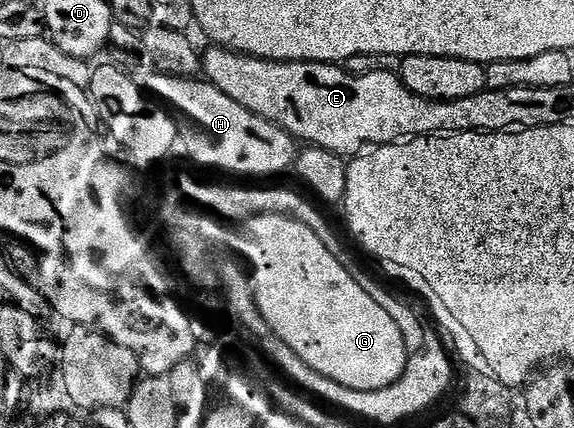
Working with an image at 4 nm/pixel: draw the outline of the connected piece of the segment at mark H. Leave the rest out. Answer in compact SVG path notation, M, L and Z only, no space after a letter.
M143 70L137 83L148 96L166 106L177 117L181 144L199 164L224 168L227 172L248 172L251 176L271 176L290 169L297 159L297 141L275 124L237 106L229 94L221 94L203 78L170 76L164 72Z

